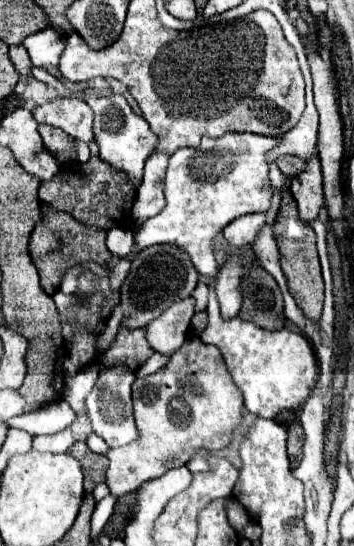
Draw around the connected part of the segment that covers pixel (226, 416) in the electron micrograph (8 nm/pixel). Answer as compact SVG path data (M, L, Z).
M200 338L186 340L184 346L170 356L170 362L162 370L146 378L136 378L132 384L132 400L138 438L128 446L110 450L106 454L110 460L110 466L106 470L106 486L110 488L110 494L114 498L134 492L142 482L158 478L172 468L184 466L184 460L190 460L198 448L220 450L228 446L234 428L240 426L242 416L242 394L234 388L234 382L230 380L230 374L222 364L218 348L202 344Z

